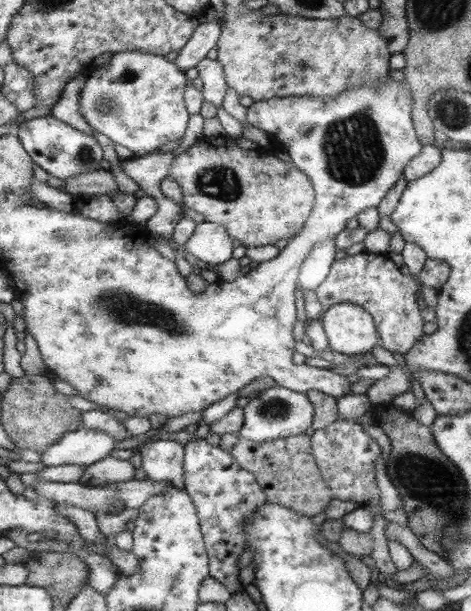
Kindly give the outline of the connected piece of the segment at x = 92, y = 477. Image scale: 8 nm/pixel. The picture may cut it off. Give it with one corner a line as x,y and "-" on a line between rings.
109,455
85,466
85,472
81,474
80,484
95,487
129,481
134,477
134,469
135,467
128,460
119,460

